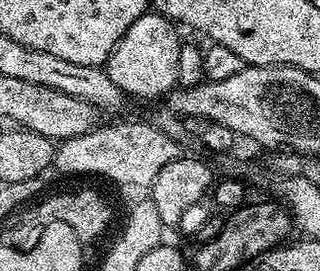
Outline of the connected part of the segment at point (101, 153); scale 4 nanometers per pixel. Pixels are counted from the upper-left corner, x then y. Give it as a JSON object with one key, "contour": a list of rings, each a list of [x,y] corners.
{"contour":[[[123,120],[120,124],[100,123],[93,130],[81,134],[77,138],[62,141],[55,150],[54,167],[63,172],[76,172],[79,176],[104,176],[115,184],[132,184],[135,188],[146,189],[155,181],[157,174],[169,166],[181,154],[180,141],[174,140],[152,123],[145,124],[141,120]]]}

